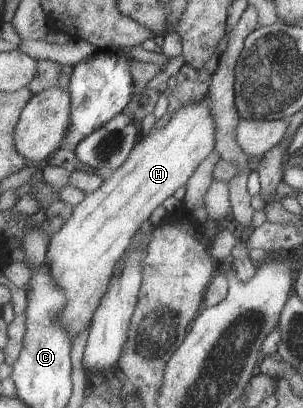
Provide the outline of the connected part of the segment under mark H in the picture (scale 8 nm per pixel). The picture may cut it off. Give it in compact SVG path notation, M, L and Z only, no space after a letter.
M208 96L202 102L188 104L178 110L164 128L152 130L148 135L144 135L137 142L129 159L113 175L105 179L98 190L87 194L84 200L73 208L71 217L62 230L51 236L45 263L50 268L50 274L54 277L58 288L64 290L66 296L69 296L69 304L62 312L60 324L73 338L91 326L94 313L108 292L116 264L125 256L134 235L140 230L142 224L148 221L158 206L162 206L172 194L176 194L178 188L187 186L194 172L201 167L208 156L216 151L216 122L214 122L210 104L212 102Z

